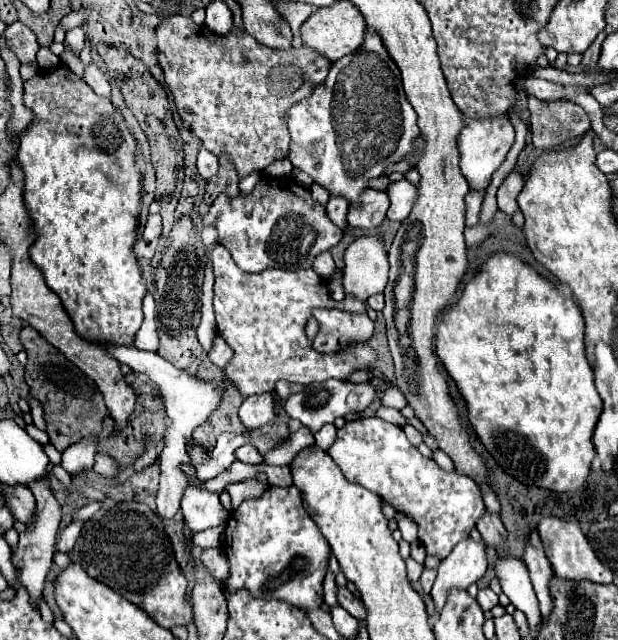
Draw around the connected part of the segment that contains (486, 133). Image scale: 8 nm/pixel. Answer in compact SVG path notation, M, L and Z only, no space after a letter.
M503 115L497 119L469 119L465 117L465 129L459 135L459 151L461 151L461 173L471 185L473 191L485 191L491 175L499 169L499 165L505 161L513 141L515 141L515 131L511 121Z

